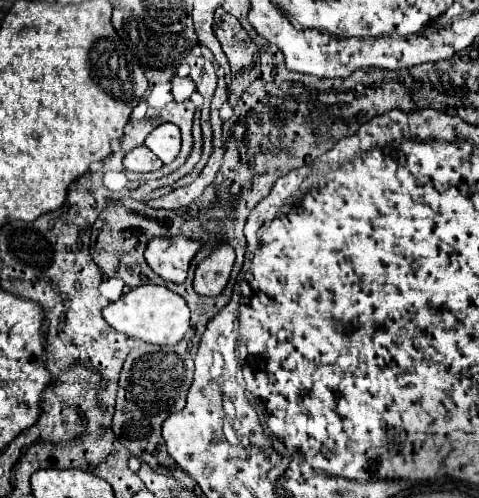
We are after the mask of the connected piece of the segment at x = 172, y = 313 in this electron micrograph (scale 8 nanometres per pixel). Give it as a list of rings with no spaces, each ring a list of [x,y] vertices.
[[[140,285],[130,289],[116,303],[104,307],[102,315],[116,331],[152,345],[176,345],[190,329],[190,309],[186,301],[160,285]]]

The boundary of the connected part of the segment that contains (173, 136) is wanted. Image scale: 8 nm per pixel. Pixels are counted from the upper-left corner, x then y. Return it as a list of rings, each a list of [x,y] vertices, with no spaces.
[[[162,123],[158,125],[148,137],[146,137],[146,147],[162,161],[162,163],[172,163],[178,153],[180,153],[180,129],[174,123]]]

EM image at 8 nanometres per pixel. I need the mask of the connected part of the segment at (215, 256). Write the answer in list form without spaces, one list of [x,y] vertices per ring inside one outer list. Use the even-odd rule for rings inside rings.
[[[220,241],[212,249],[212,253],[204,261],[198,263],[196,277],[194,277],[194,289],[200,295],[208,295],[208,297],[218,295],[228,283],[234,259],[236,259],[234,249],[228,243]]]

